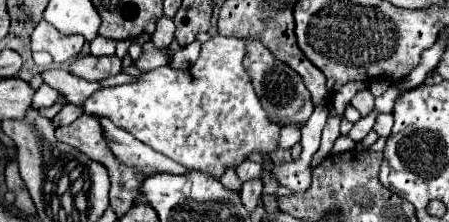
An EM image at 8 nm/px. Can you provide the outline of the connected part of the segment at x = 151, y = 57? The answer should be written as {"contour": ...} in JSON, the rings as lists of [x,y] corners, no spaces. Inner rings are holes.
{"contour":[[[148,41],[148,43],[142,45],[142,57],[138,57],[138,59],[134,61],[134,67],[136,67],[138,71],[146,73],[146,71],[152,71],[152,69],[162,67],[162,65],[166,65],[166,63],[170,63],[170,57],[168,57],[166,53],[162,53],[160,49],[154,49],[152,41]]]}

